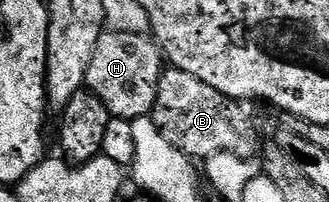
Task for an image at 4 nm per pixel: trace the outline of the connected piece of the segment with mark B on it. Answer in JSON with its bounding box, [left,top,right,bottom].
[152,67,259,159]

